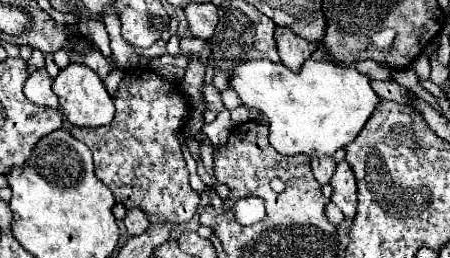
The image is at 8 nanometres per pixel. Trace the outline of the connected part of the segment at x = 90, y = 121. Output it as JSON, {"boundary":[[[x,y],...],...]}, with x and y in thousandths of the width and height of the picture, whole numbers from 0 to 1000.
{"boundary":[[[158,240],[149,264],[140,264],[127,287],[127,302],[118,310],[118,357],[131,380],[131,403],[140,419],[144,457],[162,488],[233,488],[251,465],[251,442],[256,442],[251,388],[238,364],[238,349],[233,349],[229,318],[220,310],[220,295],[189,248]]]}

